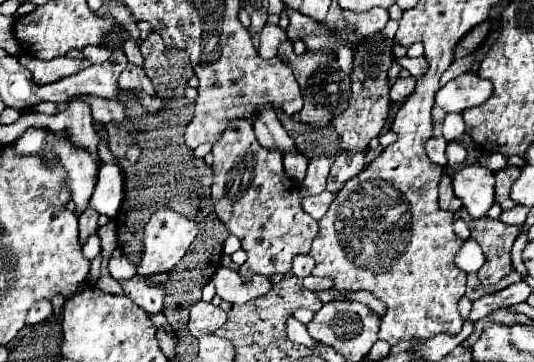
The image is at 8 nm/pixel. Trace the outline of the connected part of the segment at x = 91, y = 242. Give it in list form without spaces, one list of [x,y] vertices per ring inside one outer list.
[[[93,232],[93,234],[87,238],[87,242],[83,244],[83,254],[85,254],[87,260],[95,260],[95,258],[99,256],[99,252],[101,252],[101,246],[99,246],[99,234]]]

